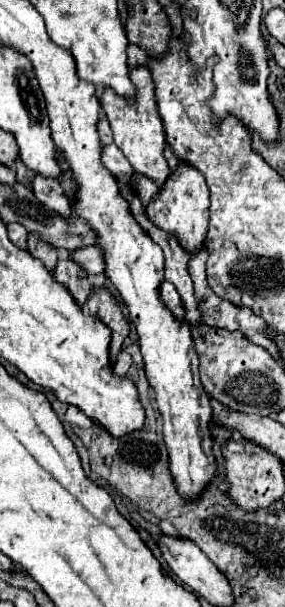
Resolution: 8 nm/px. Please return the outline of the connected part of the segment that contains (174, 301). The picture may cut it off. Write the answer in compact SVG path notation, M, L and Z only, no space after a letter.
M163 281L161 287L159 287L159 295L161 295L161 301L165 303L165 307L173 313L173 317L181 319L183 317L183 307L181 307L181 297L179 297L177 289L169 281Z

